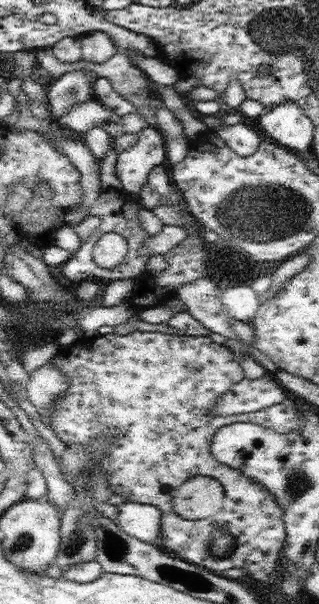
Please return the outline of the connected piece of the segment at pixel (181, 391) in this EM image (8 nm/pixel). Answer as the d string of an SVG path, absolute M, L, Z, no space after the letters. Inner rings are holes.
M135 330L125 336L109 334L109 336L97 336L93 340L83 338L79 344L63 348L61 354L57 354L55 362L69 376L69 390L51 408L53 428L59 430L57 436L67 446L91 446L101 438L109 440L107 454L97 456L97 460L103 468L109 470L113 494L119 494L129 502L153 504L161 510L161 518L159 518L161 536L157 542L159 548L171 552L177 558L183 558L193 566L203 566L217 572L229 568L243 568L255 580L265 582L267 576L273 572L275 564L279 562L279 554L285 550L287 538L281 520L283 508L273 498L273 494L265 490L265 486L253 482L253 478L245 478L245 474L241 474L239 470L231 470L229 466L217 462L211 454L211 440L219 428L235 422L253 422L257 426L271 428L277 434L287 434L287 432L297 434L299 432L297 428L301 428L301 420L297 418L293 400L279 402L277 408L263 408L257 412L245 412L235 416L213 416L211 410L217 406L217 400L221 398L221 394L225 394L237 382L241 382L243 370L241 370L241 362L235 362L233 352L227 350L227 346L211 342L209 336L169 336L161 332ZM193 476L215 478L223 486L227 504L211 520L201 520L201 522L183 520L173 510L175 490ZM213 528L225 528L225 532L229 530L231 534L237 536L233 542L233 552L229 556L213 556L209 552Z

